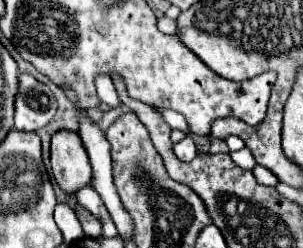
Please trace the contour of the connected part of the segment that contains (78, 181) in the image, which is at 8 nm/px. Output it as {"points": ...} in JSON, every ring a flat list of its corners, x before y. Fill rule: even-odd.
{"points":[[60,130,52,138,52,174,66,194,90,184,92,168,76,132]]}

